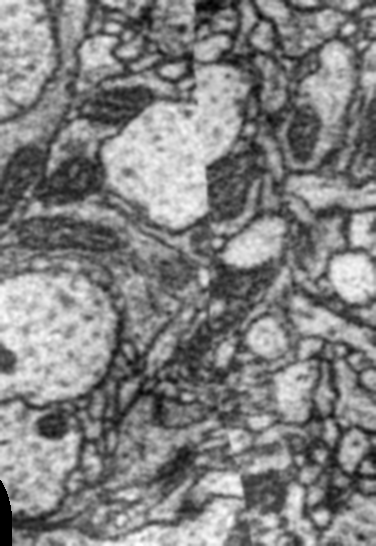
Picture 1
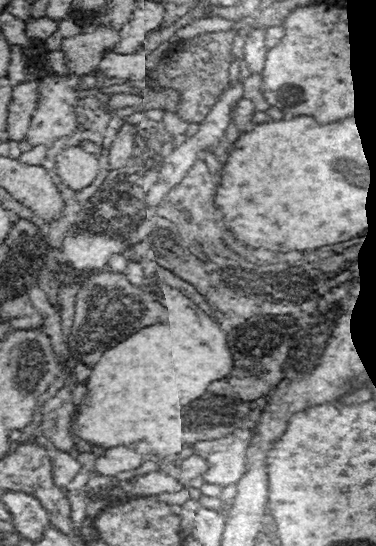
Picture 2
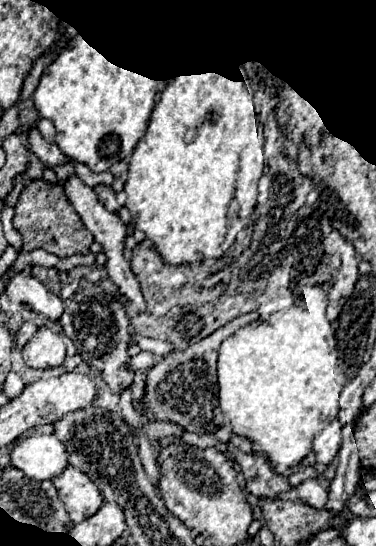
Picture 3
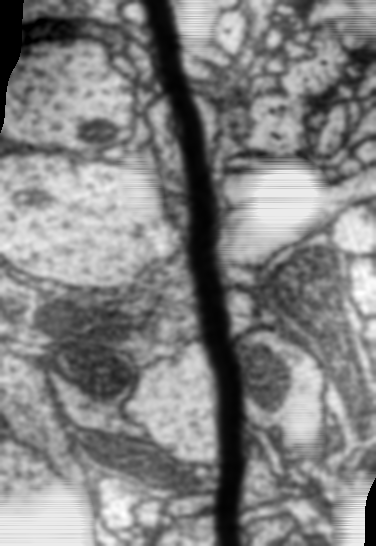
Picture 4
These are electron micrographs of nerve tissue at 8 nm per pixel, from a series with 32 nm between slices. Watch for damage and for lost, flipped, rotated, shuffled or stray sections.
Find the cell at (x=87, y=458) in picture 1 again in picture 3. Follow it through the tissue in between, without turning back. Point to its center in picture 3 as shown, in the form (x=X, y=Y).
(x=46, y=150)

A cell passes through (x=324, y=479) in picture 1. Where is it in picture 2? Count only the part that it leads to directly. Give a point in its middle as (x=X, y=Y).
(x=38, y=9)

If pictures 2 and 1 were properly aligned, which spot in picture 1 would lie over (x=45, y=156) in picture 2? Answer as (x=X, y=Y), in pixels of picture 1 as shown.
(x=298, y=348)

